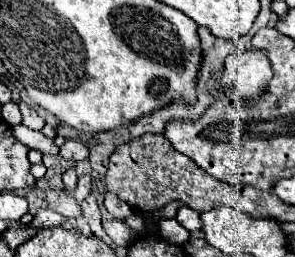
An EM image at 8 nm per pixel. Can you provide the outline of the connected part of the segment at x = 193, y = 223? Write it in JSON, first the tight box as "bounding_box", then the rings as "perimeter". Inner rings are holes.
{"bounding_box":[175,207,201,231],"perimeter":[[[181,207],[177,211],[177,217],[175,217],[187,231],[197,231],[201,229],[201,221],[199,221],[199,213],[189,209],[189,207]]]}

